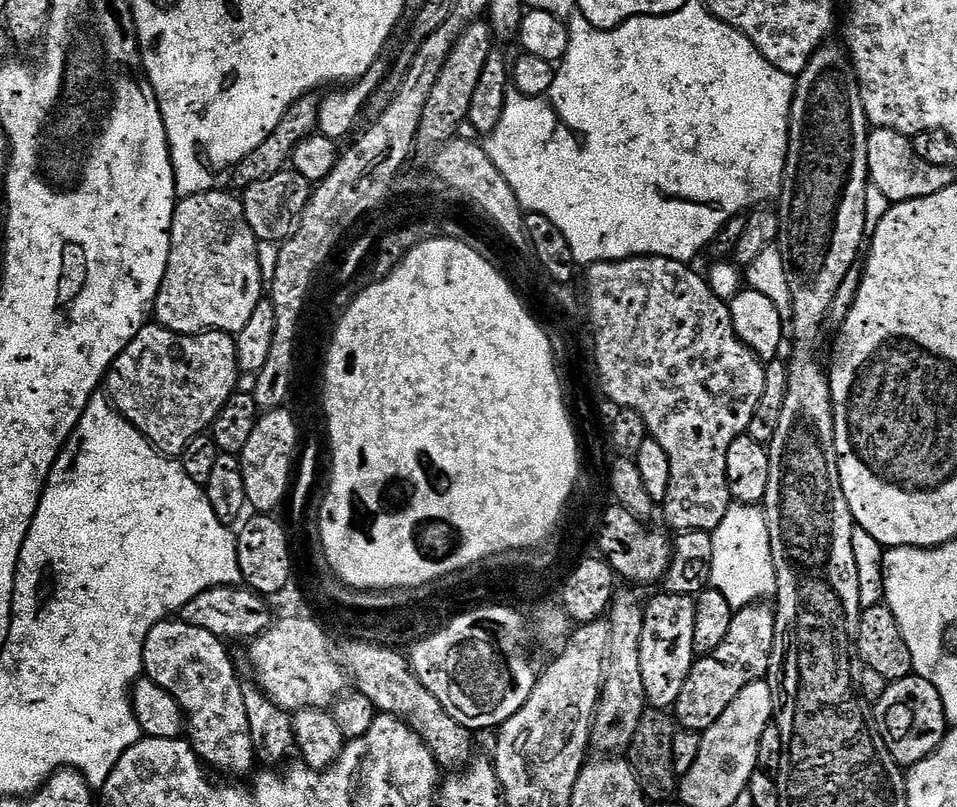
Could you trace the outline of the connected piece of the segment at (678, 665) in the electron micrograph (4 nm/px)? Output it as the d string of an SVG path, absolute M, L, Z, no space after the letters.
M659 595L647 601L644 609L640 646L637 648L640 663L638 684L644 687L643 699L647 703L649 700L653 709L668 710L675 705L678 694L682 694L688 671L698 656L694 650L696 600L692 596Z

